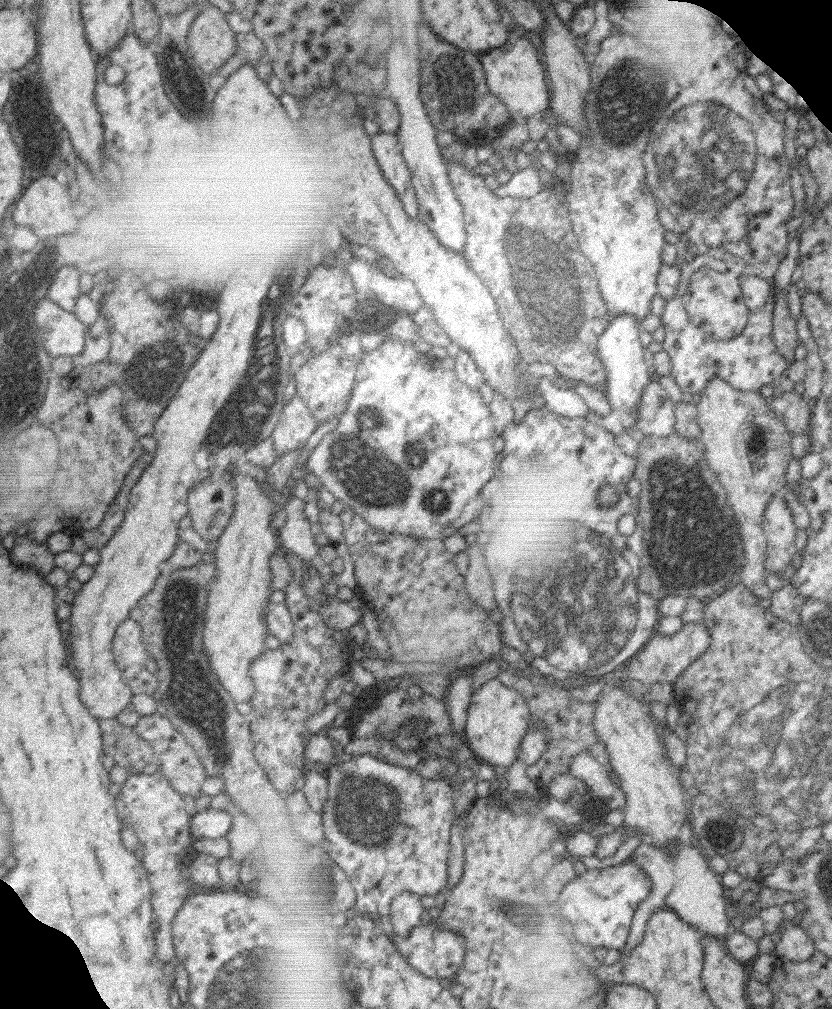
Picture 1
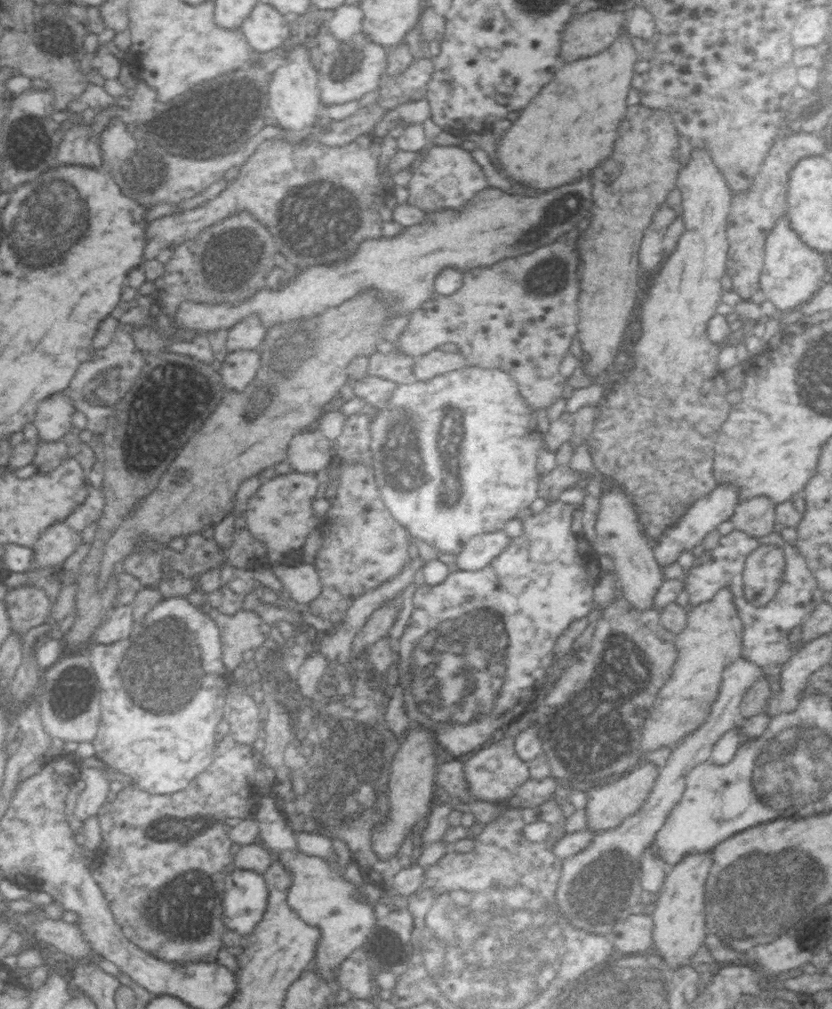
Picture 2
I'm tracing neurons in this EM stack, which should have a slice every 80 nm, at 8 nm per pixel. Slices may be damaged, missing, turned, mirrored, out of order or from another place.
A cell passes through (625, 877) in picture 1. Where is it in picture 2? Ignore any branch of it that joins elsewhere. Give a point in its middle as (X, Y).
(246, 898)

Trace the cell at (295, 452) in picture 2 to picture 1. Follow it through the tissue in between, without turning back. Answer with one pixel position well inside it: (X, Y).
(296, 536)

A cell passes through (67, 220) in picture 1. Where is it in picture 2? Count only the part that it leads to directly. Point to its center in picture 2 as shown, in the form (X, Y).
(391, 11)

